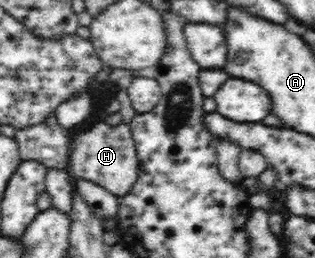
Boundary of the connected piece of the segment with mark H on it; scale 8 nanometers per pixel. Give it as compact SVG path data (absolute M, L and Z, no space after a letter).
M105 121L97 122L91 128L80 132L72 141L69 155L70 173L76 178L100 185L117 199L131 191L137 176L137 164L134 138L128 123L121 122L110 127Z

